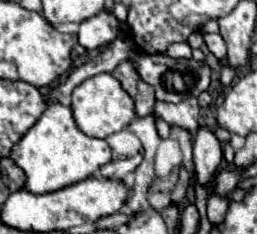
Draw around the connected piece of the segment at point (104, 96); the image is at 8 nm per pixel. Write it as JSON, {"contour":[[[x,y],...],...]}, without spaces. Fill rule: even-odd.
{"contour":[[[99,74],[79,84],[71,92],[71,108],[73,108],[77,126],[87,136],[93,136],[93,138],[107,138],[109,134],[115,134],[127,128],[127,124],[135,118],[135,106],[133,106],[131,96],[123,90],[119,80],[115,80],[115,76],[111,74]]]}

